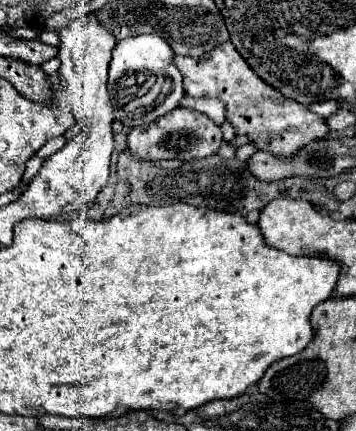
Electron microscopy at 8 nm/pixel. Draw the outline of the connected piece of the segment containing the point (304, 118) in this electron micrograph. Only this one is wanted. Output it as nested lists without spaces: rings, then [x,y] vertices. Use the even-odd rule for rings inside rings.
[[[231,42],[203,54],[199,58],[175,56],[175,66],[183,74],[183,90],[191,98],[217,98],[225,102],[225,120],[235,128],[237,136],[247,136],[257,150],[271,152],[273,156],[283,158],[283,152],[299,152],[311,142],[323,140],[331,134],[327,120],[311,112],[299,102],[283,98],[273,86],[267,86],[249,66],[243,62],[241,54]]]

